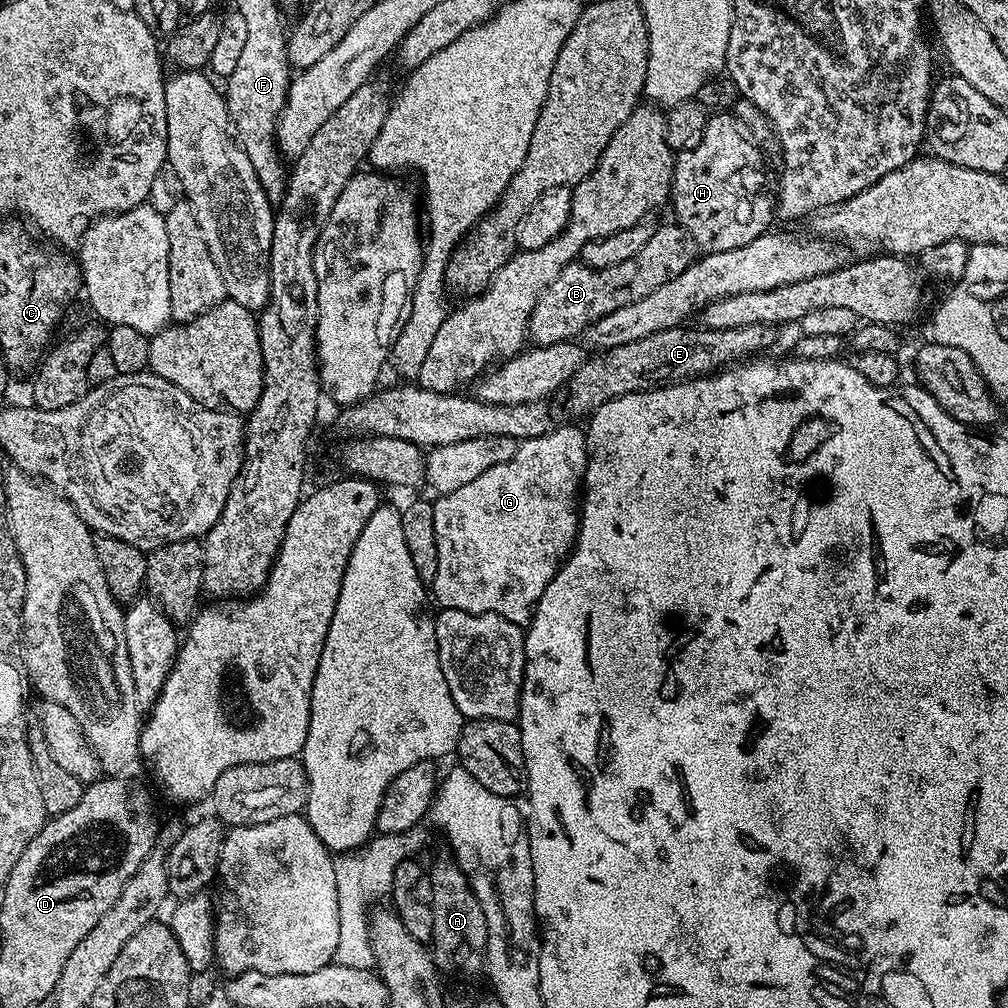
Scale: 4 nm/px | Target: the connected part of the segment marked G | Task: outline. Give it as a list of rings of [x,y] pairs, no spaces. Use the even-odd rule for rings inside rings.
[[[553,427],[551,432],[542,434],[538,438],[521,440],[514,450],[514,458],[510,462],[498,462],[498,466],[490,466],[474,482],[466,482],[466,486],[458,486],[458,490],[443,493],[433,503],[434,510],[434,534],[438,542],[438,574],[434,574],[430,585],[430,592],[436,595],[437,605],[440,608],[453,608],[454,610],[466,610],[470,614],[486,614],[493,612],[510,622],[521,626],[527,626],[532,621],[532,612],[536,604],[542,598],[546,586],[554,578],[554,574],[560,569],[561,563],[568,559],[573,548],[576,547],[576,533],[580,531],[580,505],[584,471],[588,465],[588,441],[585,433],[576,428]]]

